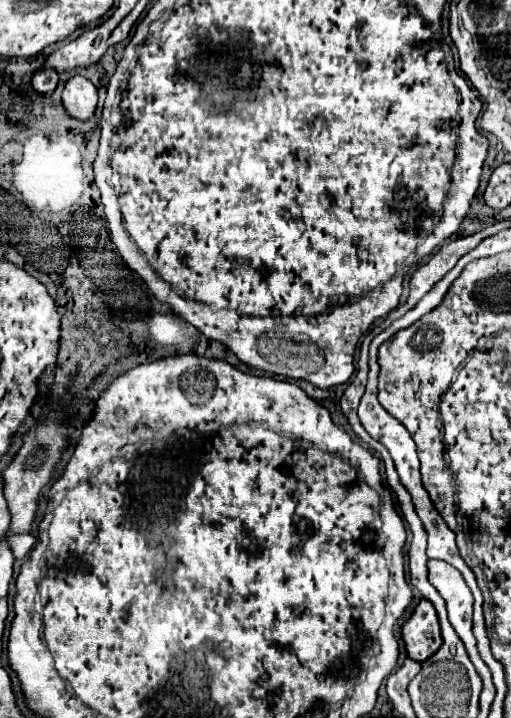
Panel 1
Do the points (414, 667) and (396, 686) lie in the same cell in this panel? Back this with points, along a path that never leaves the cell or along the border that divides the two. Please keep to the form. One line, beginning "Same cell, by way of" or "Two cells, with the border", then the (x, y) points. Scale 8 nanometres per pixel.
Same cell, by way of (403, 672)

